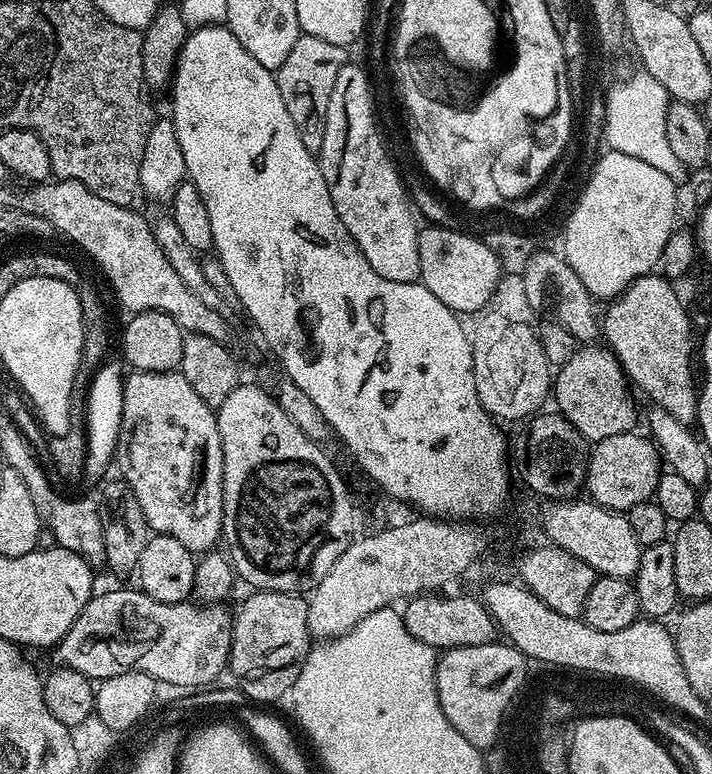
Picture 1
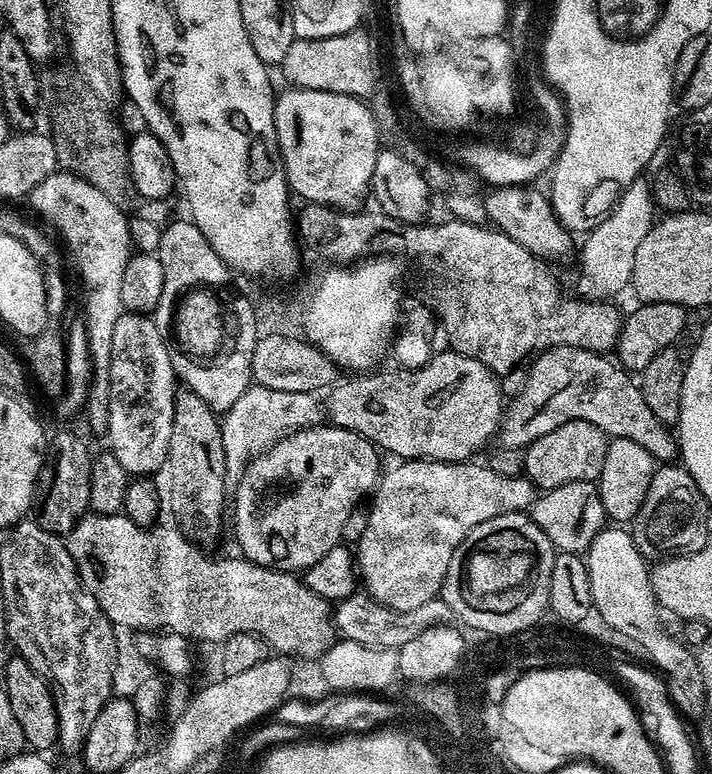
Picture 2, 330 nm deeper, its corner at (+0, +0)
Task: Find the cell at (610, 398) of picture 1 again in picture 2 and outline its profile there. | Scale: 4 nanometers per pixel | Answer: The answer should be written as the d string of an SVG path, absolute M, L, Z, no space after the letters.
M566 422L558 426L558 430L550 430L550 434L542 434L542 438L528 445L524 453L524 475L540 490L568 482L599 481L608 442L609 437L590 422Z

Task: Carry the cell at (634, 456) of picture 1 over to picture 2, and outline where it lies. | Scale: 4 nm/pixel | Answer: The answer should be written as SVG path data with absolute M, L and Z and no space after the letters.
M405 460L381 475L371 493L372 505L367 505L368 521L365 533L358 541L354 559L362 588L380 604L399 612L418 610L418 606L441 595L446 570L454 550L482 522L511 512L527 513L538 497L538 489L527 476L494 474L487 463L461 462L447 464L441 460Z

